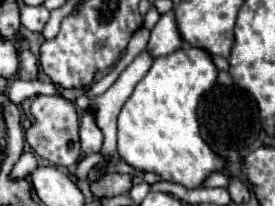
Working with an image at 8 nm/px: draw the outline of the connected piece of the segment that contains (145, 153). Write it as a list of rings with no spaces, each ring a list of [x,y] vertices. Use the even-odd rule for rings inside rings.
[[[188,47],[188,49],[178,49],[176,53],[166,57],[156,57],[150,71],[136,85],[134,93],[130,95],[130,99],[126,101],[126,105],[118,115],[118,155],[138,171],[158,173],[164,181],[180,183],[186,189],[204,189],[204,181],[212,173],[226,171],[228,167],[228,161],[222,155],[214,153],[214,149],[210,149],[206,141],[202,141],[198,115],[196,115],[200,97],[212,89],[216,77],[218,77],[218,69],[210,53],[204,49]]]

